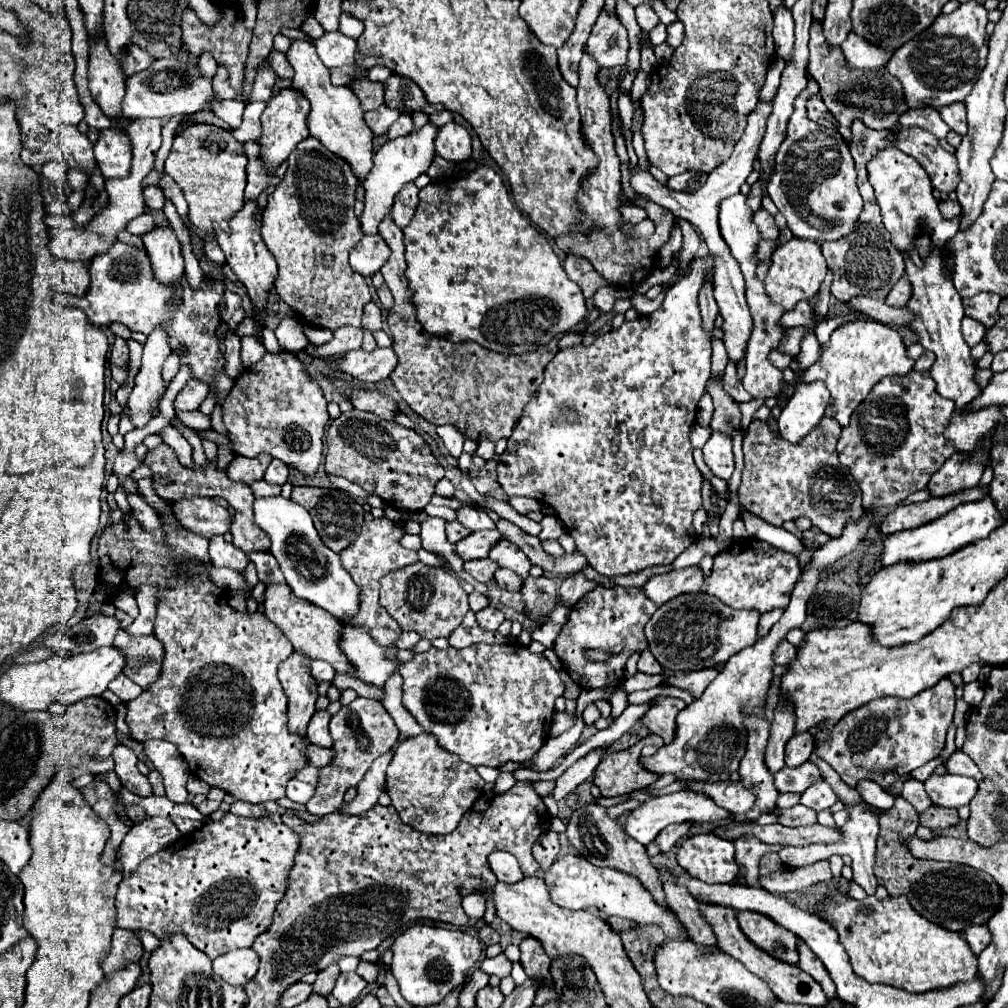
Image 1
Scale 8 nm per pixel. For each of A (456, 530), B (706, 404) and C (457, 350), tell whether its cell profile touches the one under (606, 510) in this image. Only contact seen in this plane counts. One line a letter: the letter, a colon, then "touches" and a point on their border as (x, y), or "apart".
A: apart
B: touches (698, 403)
C: touches (533, 394)

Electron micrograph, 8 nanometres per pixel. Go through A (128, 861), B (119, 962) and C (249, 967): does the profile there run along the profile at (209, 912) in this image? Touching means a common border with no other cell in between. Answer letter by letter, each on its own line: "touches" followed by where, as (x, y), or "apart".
A: touches (151, 856)
B: touches (125, 928)
C: touches (231, 949)

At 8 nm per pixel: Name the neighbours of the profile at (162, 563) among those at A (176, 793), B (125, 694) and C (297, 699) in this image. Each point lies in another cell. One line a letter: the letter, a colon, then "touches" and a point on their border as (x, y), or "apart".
A: touches (176, 747)
B: touches (136, 697)
C: touches (286, 699)

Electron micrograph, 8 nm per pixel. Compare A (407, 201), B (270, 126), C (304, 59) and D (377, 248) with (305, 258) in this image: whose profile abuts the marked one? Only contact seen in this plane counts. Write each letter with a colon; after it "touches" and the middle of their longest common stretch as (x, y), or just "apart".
A: apart
B: touches (296, 145)
C: touches (337, 154)
D: touches (349, 262)

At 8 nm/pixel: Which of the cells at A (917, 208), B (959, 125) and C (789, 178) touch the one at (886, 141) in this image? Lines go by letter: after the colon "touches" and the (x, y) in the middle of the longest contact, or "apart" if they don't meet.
A: touches (867, 169)
B: apart
C: touches (856, 172)

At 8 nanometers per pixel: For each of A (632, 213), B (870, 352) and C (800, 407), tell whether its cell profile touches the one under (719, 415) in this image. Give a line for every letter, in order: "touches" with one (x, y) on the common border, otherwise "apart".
A: apart
B: apart
C: apart

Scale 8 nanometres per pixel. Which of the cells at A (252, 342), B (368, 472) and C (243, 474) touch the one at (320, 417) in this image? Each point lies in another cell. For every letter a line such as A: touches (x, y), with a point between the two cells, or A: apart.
A: touches (256, 361)
B: touches (322, 453)
C: touches (255, 456)

